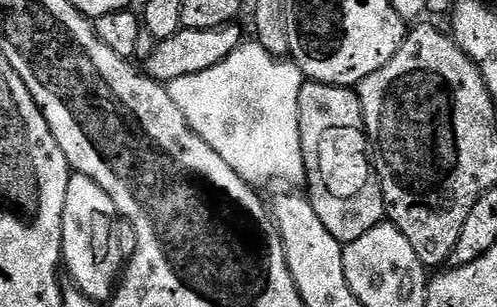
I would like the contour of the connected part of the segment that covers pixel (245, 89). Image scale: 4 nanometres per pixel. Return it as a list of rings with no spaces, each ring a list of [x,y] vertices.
[[[243,43],[223,63],[211,67],[207,71],[199,71],[195,75],[183,75],[183,79],[175,79],[168,82],[167,88],[171,99],[175,99],[175,107],[183,111],[183,119],[187,119],[190,129],[194,129],[201,138],[210,145],[219,155],[223,155],[223,163],[230,165],[238,175],[254,186],[262,187],[268,181],[286,181],[286,186],[297,187],[305,181],[305,164],[303,163],[303,147],[301,146],[301,136],[299,135],[299,91],[305,86],[307,78],[296,61],[292,59],[282,59],[271,56],[263,46],[256,43]]]

